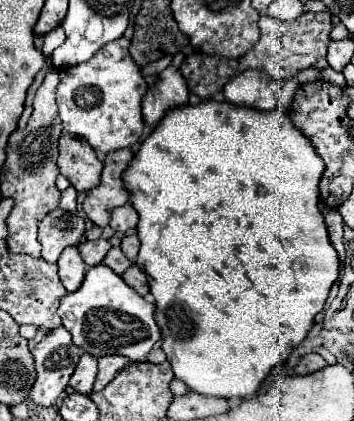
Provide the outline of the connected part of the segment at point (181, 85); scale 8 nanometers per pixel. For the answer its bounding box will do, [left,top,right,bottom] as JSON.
[141,65,189,127]

